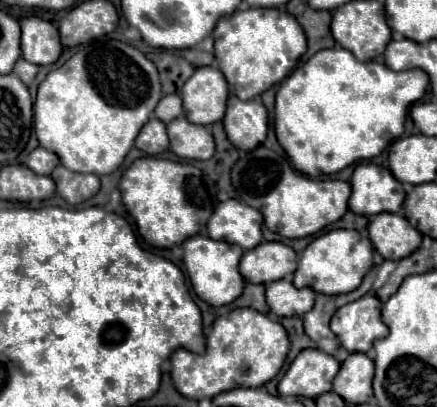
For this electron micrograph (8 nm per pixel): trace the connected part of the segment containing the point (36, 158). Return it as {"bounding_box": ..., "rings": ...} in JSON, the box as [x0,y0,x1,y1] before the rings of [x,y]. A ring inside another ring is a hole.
{"bounding_box":[26,147,60,175],"rings":[[[42,147],[34,149],[34,151],[28,155],[28,161],[26,161],[26,165],[28,165],[32,171],[36,171],[38,175],[50,175],[58,163],[60,163],[58,155],[52,153],[52,151],[46,151],[46,149],[42,149]]]}

